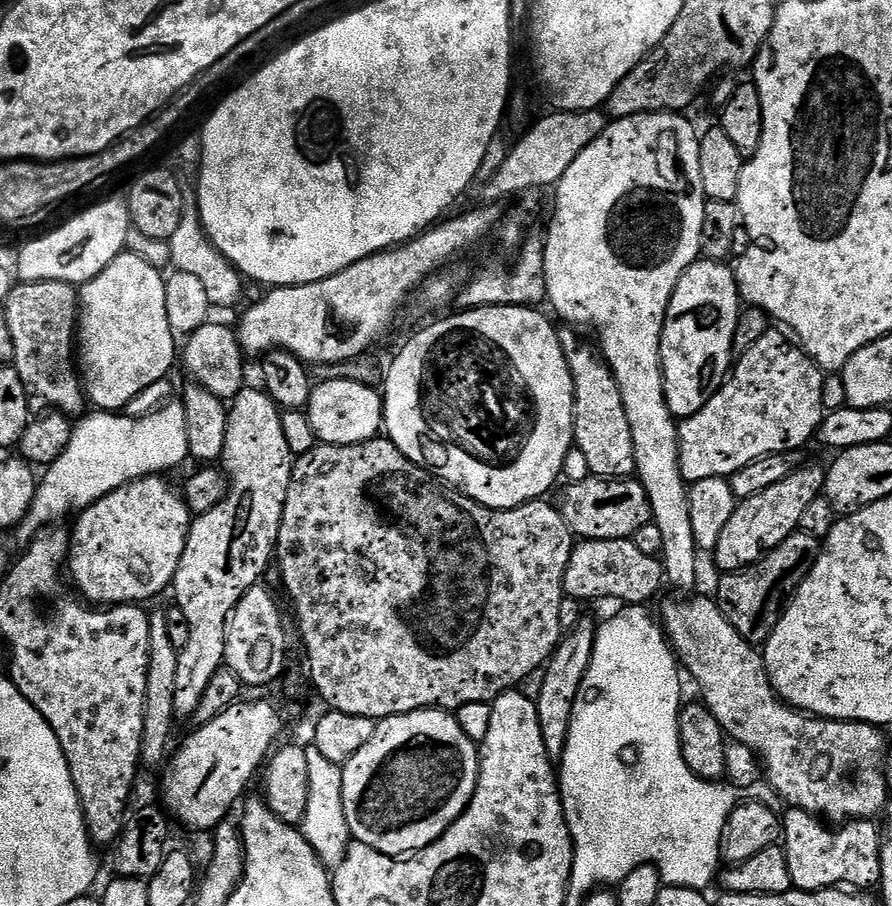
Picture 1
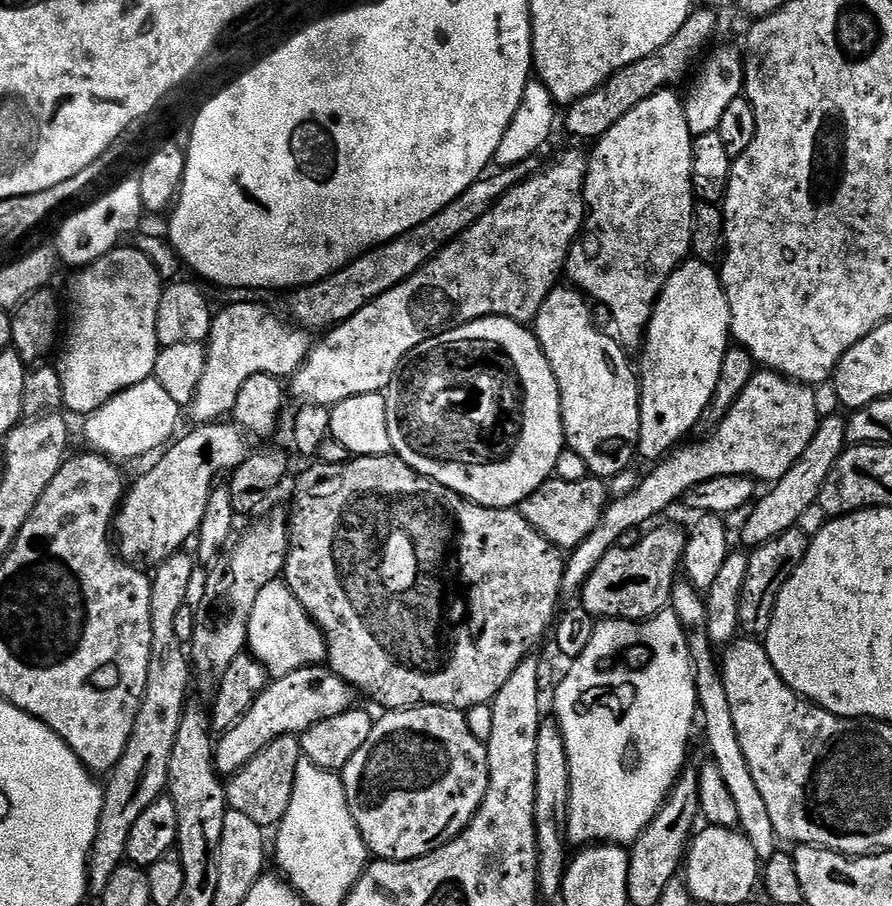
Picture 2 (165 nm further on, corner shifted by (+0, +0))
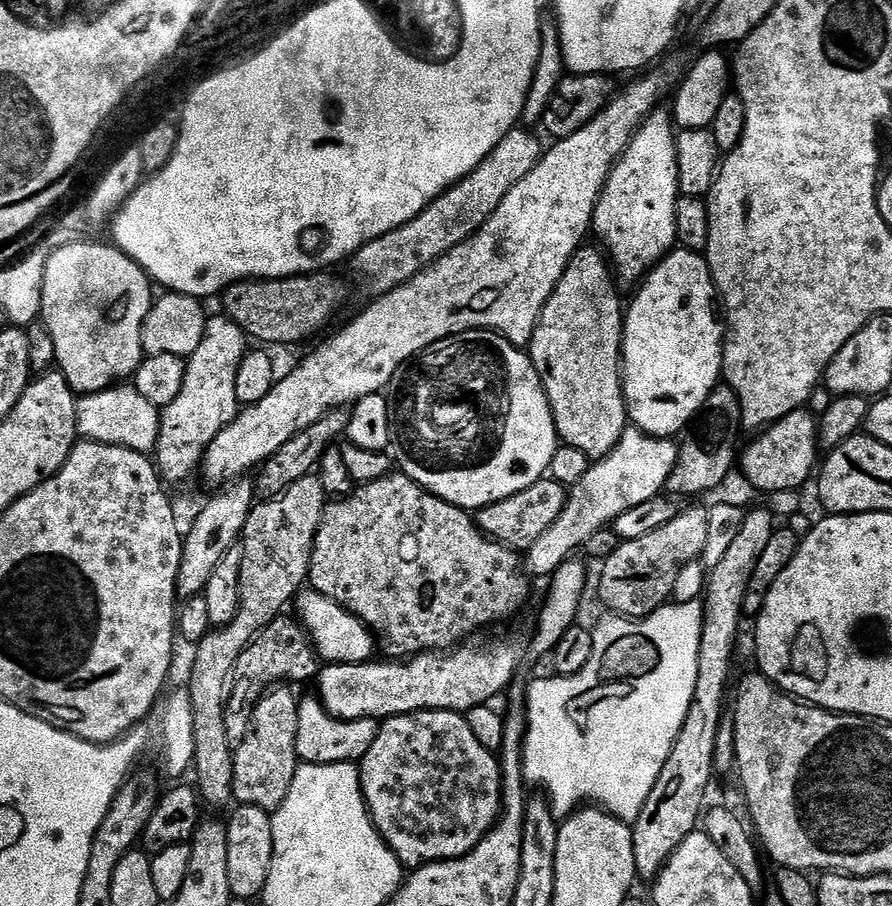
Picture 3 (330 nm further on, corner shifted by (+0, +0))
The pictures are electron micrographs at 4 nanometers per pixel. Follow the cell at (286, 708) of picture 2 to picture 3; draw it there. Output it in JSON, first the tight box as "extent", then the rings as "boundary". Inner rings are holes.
{"extent":[318,640,520,720],"boundary":[[[480,640],[475,642],[465,642],[453,649],[437,650],[434,652],[421,652],[420,655],[411,657],[407,662],[384,662],[388,664],[376,664],[369,662],[367,664],[328,664],[321,667],[318,672],[318,681],[320,680],[320,693],[318,699],[323,704],[326,711],[331,716],[336,716],[339,720],[370,720],[373,718],[391,718],[393,716],[408,716],[412,712],[459,712],[466,714],[472,708],[479,704],[488,704],[499,694],[500,691],[507,689],[513,683],[516,674],[516,667],[520,664],[520,652],[508,640]]]}

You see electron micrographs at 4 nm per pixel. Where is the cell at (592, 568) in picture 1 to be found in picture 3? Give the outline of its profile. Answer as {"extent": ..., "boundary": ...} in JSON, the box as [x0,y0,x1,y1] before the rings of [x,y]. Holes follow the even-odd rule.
{"extent":[601,507,707,618],"boundary":[[[685,507],[666,526],[650,530],[643,538],[621,542],[605,559],[602,573],[601,602],[609,613],[625,618],[643,618],[663,608],[673,599],[674,582],[679,571],[692,561],[699,561],[706,543],[707,507]]]}

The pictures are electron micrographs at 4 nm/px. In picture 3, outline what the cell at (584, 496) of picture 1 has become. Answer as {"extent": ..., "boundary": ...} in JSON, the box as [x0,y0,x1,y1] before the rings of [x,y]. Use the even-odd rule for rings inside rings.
{"extent":[474,478,568,550],"boundary":[[[545,478],[534,482],[534,486],[526,486],[526,490],[518,490],[518,494],[510,494],[510,498],[502,502],[479,509],[474,519],[489,540],[513,550],[527,550],[542,538],[542,534],[546,534],[546,530],[550,530],[550,526],[554,526],[567,501],[568,489],[557,480]]]}

